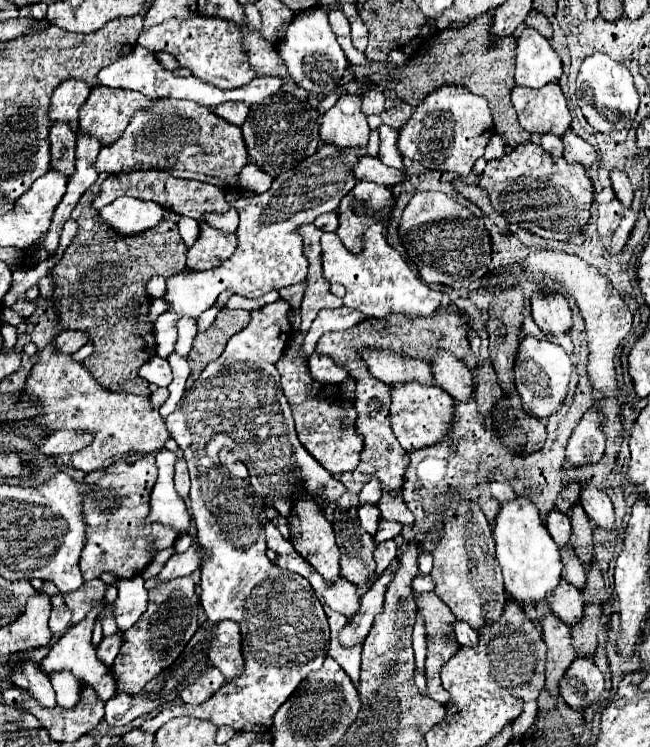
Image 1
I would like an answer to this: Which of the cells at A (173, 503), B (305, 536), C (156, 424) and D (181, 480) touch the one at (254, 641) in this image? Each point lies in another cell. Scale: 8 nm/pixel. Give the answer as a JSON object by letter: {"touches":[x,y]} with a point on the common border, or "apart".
{"A":{"touches":[188,510]},"B":{"touches":[313,500]},"C":{"touches":[167,429]},"D":{"touches":[188,476]}}

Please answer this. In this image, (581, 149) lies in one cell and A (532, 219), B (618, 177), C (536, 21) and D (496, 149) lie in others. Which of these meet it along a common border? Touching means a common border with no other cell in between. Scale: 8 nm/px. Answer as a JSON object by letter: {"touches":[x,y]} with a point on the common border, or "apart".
{"A":{"touches":[574,163]},"B":"apart","C":"apart","D":"apart"}

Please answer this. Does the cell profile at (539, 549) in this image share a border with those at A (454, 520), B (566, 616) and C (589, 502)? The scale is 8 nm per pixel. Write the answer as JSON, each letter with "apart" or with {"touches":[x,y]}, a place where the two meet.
{"A":{"touches":[498,562]},"B":{"touches":[553,590]},"C":"apart"}

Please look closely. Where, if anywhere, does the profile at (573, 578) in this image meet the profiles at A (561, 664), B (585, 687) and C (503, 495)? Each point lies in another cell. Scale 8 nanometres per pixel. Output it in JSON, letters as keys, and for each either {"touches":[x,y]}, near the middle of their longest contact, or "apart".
{"A":"apart","B":"apart","C":"apart"}

